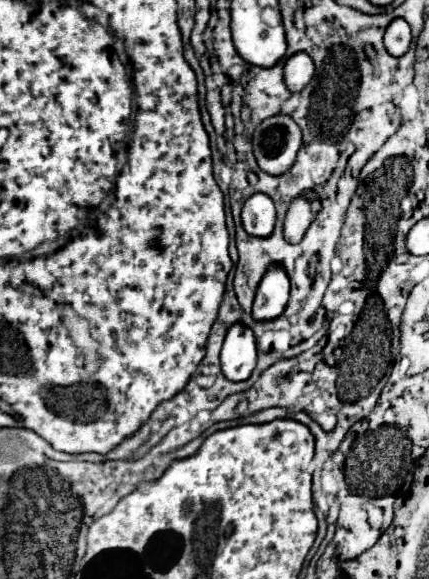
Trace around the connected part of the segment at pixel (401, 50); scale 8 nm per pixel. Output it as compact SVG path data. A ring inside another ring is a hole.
M393 19L385 31L385 47L389 55L401 57L405 55L405 51L409 51L409 45L411 45L411 29L407 21Z

